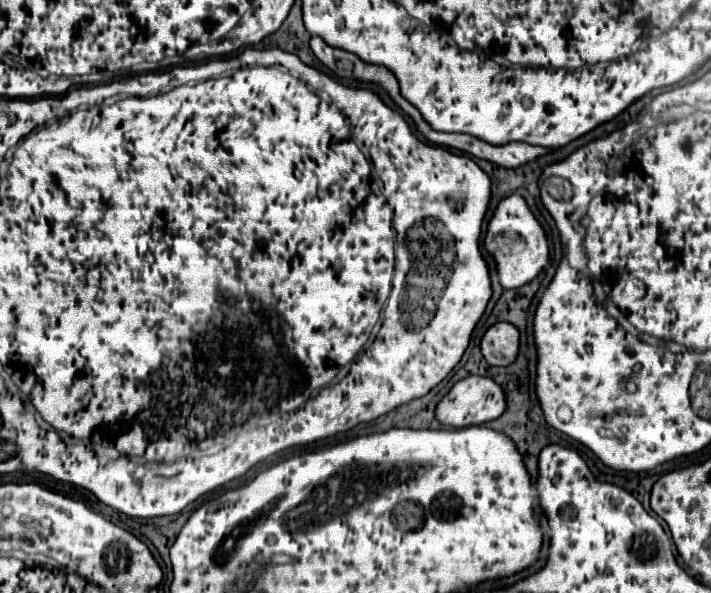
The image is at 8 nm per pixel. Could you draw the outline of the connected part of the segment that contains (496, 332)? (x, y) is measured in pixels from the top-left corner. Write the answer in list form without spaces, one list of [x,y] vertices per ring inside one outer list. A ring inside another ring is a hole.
[[[495,323],[485,331],[479,347],[489,365],[509,365],[519,349],[519,331],[511,323]]]

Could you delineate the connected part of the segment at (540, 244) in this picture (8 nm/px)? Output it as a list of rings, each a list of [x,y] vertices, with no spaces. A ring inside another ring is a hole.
[[[517,193],[501,199],[499,205],[495,207],[493,217],[487,225],[487,235],[483,239],[483,245],[487,253],[491,253],[491,257],[495,259],[499,283],[503,289],[517,289],[529,283],[549,261],[545,231],[529,211],[523,197],[519,197]]]

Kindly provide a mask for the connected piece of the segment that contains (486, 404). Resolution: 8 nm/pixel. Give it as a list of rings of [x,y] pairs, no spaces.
[[[469,375],[461,381],[457,381],[449,393],[441,397],[441,401],[435,407],[435,419],[441,425],[463,429],[469,425],[483,425],[487,421],[497,419],[505,411],[505,395],[503,389],[489,377],[479,377],[479,375]]]

